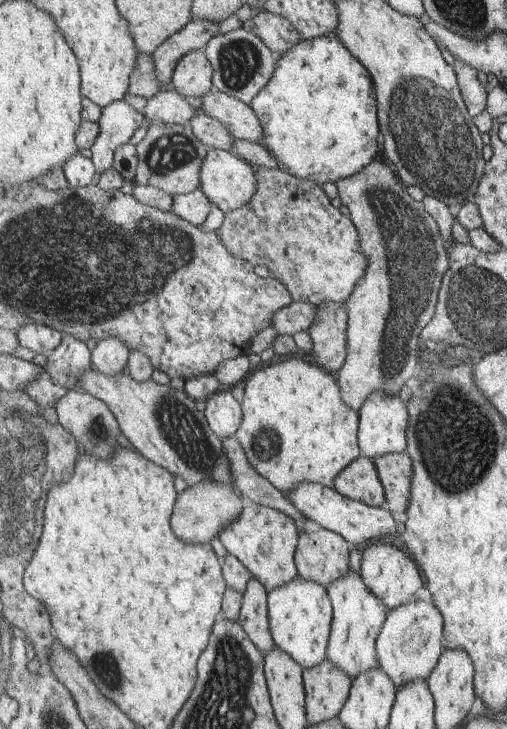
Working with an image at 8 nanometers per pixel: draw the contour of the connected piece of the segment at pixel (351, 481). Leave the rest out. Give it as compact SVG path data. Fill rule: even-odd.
M359 457L351 463L334 482L337 492L364 502L372 507L387 504L386 488L379 476L376 462L371 457Z

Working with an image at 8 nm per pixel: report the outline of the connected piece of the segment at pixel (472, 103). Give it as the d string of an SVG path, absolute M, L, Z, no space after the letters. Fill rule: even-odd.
M465 59L454 61L454 69L458 73L458 81L464 100L471 116L479 116L483 110L488 108L487 88L479 82L477 67L471 66Z

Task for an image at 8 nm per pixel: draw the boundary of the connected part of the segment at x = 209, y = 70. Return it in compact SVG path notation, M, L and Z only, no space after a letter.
M204 50L187 53L174 70L171 86L197 102L215 88L214 64L207 53Z

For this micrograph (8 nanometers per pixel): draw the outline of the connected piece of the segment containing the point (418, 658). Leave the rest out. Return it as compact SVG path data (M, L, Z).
M413 598L390 609L376 640L380 667L394 680L397 688L415 679L428 679L438 666L443 652L444 616L434 601Z

